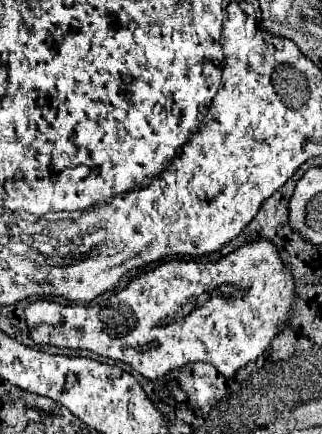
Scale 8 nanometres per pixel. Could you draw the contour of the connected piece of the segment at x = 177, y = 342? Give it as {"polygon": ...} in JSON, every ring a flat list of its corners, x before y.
{"polygon":[[256,241,256,243,242,245,240,249,236,249,234,253,230,253,228,257,224,257,224,259,220,259,216,263,210,263,210,261,168,261,168,263,162,263,154,271,138,275,136,279,132,279,128,283,126,289,118,291,116,295,112,295,110,299,106,299,106,301,102,301,98,305,90,305,90,307,84,307,84,305,66,305,64,307,64,305,52,303,52,301,34,301,34,303,26,305,24,315,26,315,26,325,28,325,30,339,34,343,38,343,38,345,68,347,68,349,88,349,88,351,94,351,96,355,128,363,134,371,138,371,142,377,152,379,152,381,158,379,158,377,164,377,172,369,178,369,178,367,182,367,186,363,196,363,196,361,212,363,224,377,232,377,240,367,244,367,250,361,254,361,256,357,260,357,270,347,272,339,280,333,280,327,288,319,288,311,290,311,290,305,292,305,292,293,294,293,292,275,282,265,282,261,278,259,278,251,274,251,274,245,270,241]]}

